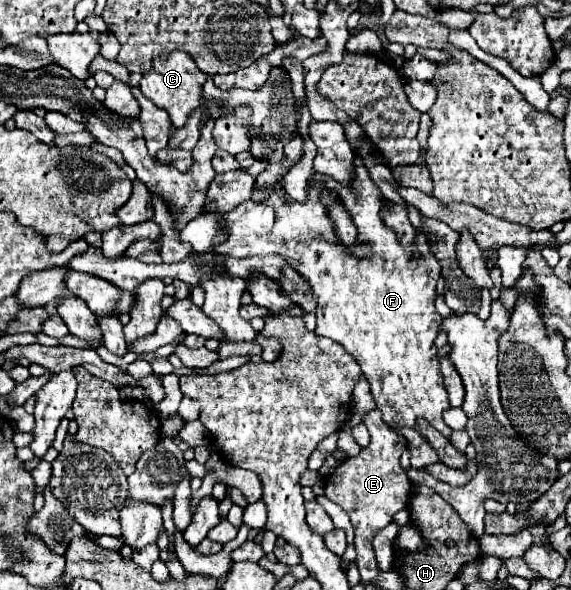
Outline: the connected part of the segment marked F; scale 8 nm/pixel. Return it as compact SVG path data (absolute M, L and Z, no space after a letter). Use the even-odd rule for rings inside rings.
M357 155L353 161L353 181L351 185L341 185L337 181L333 181L331 177L325 177L321 173L313 173L307 181L307 199L305 203L299 203L295 199L291 199L287 193L285 195L271 195L269 199L277 199L277 203L267 201L267 205L277 207L275 213L275 223L273 227L265 229L265 203L253 203L253 201L245 201L241 203L237 209L233 209L231 213L221 215L211 215L205 213L197 219L193 219L181 233L179 239L187 241L193 245L193 249L197 253L207 253L207 251L215 251L219 255L229 255L229 257L261 257L261 255L269 255L269 253L277 253L281 255L307 283L311 283L313 293L317 295L317 329L315 333L321 337L329 337L337 343L341 343L361 365L363 375L369 379L371 383L371 395L377 403L377 409L383 413L383 421L391 427L413 427L417 417L423 417L425 421L429 421L437 431L441 431L443 435L449 435L451 429L443 423L443 411L449 409L449 397L445 391L443 378L439 373L439 359L437 359L437 347L433 345L437 333L439 333L439 315L435 315L435 283L439 279L439 261L435 259L435 255L429 249L429 239L425 233L417 231L415 239L413 239L413 247L415 253L419 255L419 259L413 259L413 251L405 249L399 241L393 229L389 229L385 225L385 221L381 219L381 211L385 209L385 199L381 195L381 191L377 189L377 185L373 183L373 179L369 177L369 171L363 163L363 159ZM323 191L331 191L337 195L337 199L343 203L345 211L349 211L353 223L357 225L357 245L351 245L345 249L345 245L341 245L341 241L335 237L333 231L333 219L327 213L327 207L321 203L321 193ZM227 225L229 227L229 239L221 245L213 245L213 237L217 235L217 231Z

